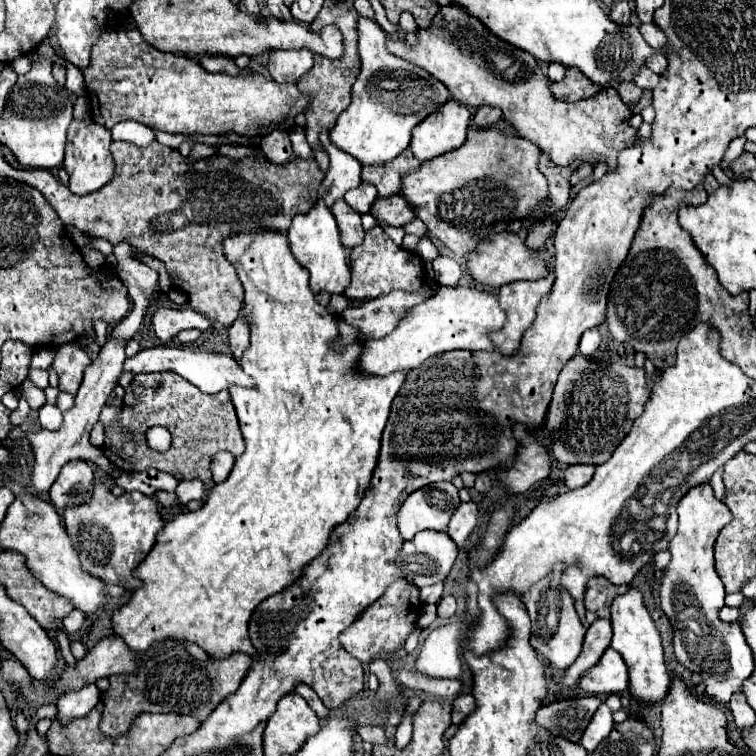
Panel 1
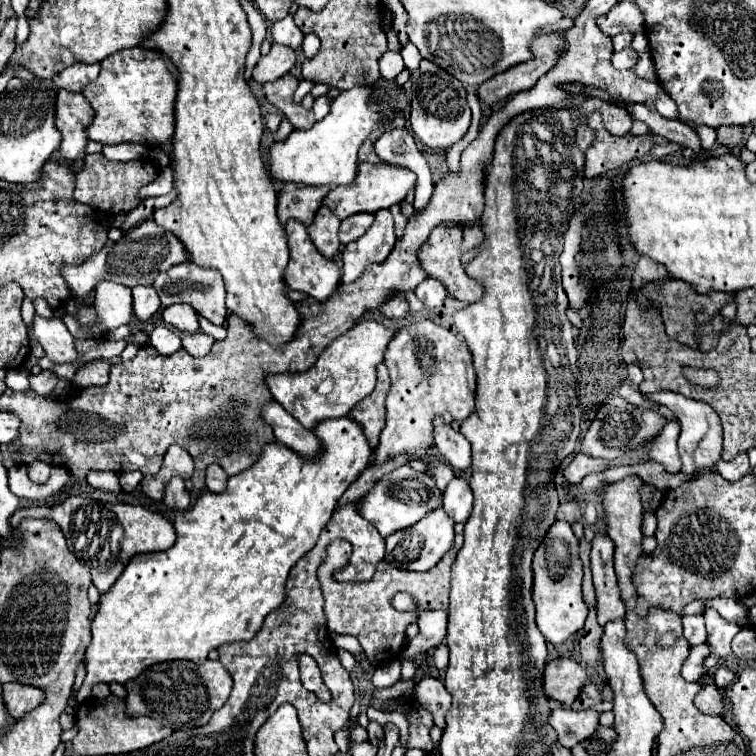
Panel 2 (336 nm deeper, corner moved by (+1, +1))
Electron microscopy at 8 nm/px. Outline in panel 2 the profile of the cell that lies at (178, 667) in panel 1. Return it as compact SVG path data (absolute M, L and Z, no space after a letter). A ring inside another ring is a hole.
M163 661L147 667L137 679L125 683L125 713L129 717L147 715L173 729L195 729L205 725L211 715L227 701L233 677L225 669L221 661L205 661L203 665L195 665L193 661Z

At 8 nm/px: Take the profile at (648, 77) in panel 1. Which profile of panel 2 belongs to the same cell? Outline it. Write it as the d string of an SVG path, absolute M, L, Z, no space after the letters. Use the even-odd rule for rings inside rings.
M625 47L623 51L613 53L613 67L615 69L629 69L637 63L637 59L639 59L639 55L631 47Z

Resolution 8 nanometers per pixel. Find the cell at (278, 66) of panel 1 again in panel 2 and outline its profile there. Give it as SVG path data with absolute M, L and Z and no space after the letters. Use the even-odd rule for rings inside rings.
M273 43L269 55L261 57L259 63L255 65L253 79L259 81L259 83L275 81L275 79L287 75L293 65L295 65L295 51L291 47Z

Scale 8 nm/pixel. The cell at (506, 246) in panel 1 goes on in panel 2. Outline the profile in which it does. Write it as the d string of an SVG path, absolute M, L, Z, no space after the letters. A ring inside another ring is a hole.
M441 223L441 225L437 225L433 229L429 239L421 247L419 259L421 259L421 265L427 271L427 275L439 279L453 297L457 297L459 301L475 303L475 301L479 301L483 297L483 287L475 279L469 279L469 275L465 273L465 263L461 259L463 257L463 249L461 247L463 247L463 227Z

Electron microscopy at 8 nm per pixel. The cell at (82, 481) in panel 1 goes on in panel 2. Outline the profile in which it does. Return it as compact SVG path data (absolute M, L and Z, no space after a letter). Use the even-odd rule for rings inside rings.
M33 461L27 469L29 469L29 479L33 483L45 483L51 475L51 465L47 465L43 461Z

